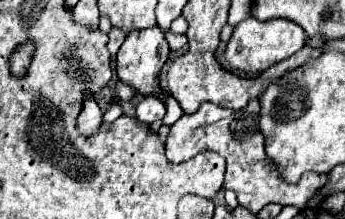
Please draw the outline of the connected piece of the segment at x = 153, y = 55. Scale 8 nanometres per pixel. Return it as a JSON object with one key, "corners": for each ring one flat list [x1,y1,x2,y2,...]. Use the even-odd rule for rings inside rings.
{"corners":[[152,26,148,30,132,30,132,32,128,32,124,44,120,46,120,50,116,54,116,72,118,72,118,78,124,84,136,88,140,94,144,94,144,96,152,94,152,96,160,98,166,104,167,109,162,122,167,126,171,126,177,120,180,120,182,108,176,108,178,106,176,100,171,95,164,94,160,90,160,86,158,86,158,76,160,76,160,70,162,70,164,62,168,60,168,54,170,54,170,50,168,50,168,42,166,42,164,30,160,30,158,26]]}

